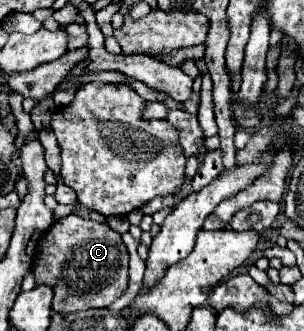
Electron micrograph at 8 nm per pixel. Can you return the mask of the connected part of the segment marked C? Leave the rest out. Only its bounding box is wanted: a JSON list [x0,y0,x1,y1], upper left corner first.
[33,214,129,312]

